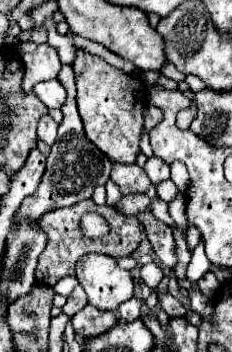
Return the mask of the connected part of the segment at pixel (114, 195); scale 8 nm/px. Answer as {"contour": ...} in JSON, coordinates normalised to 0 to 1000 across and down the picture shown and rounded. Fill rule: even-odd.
{"contour":[[[470,511],[457,520],[453,534],[461,551],[457,580],[474,585],[496,585],[526,560],[513,531],[487,514]]]}

